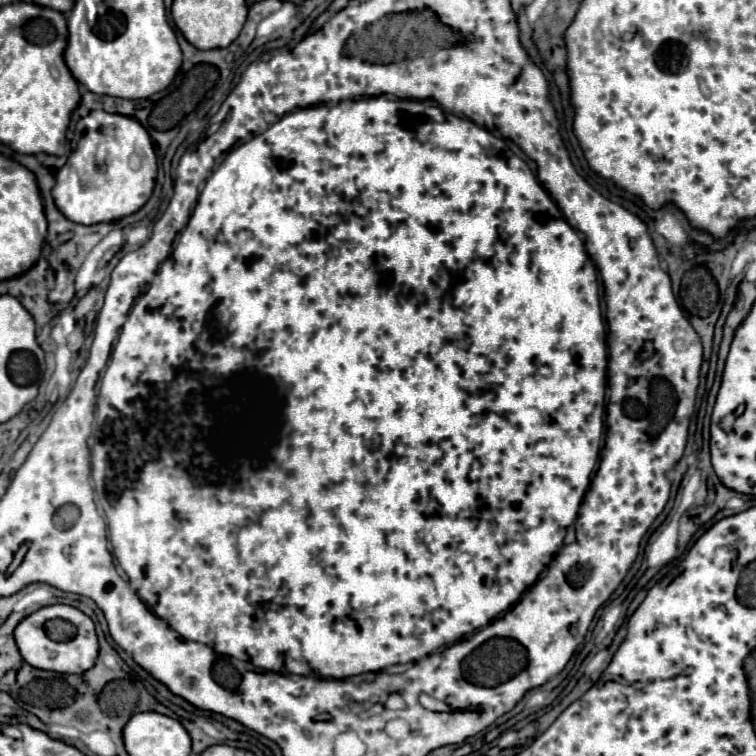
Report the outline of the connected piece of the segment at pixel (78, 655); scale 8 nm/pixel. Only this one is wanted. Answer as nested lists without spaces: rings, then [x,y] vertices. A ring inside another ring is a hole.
[[[54,604],[54,606],[44,606],[38,612],[26,616],[14,630],[14,640],[16,646],[22,654],[22,658],[40,670],[52,670],[52,672],[62,672],[62,674],[84,674],[86,670],[90,670],[96,662],[98,656],[98,638],[96,638],[96,630],[94,630],[94,622],[80,612],[78,608],[66,606],[66,604]],[[50,618],[66,618],[68,622],[72,622],[76,626],[76,636],[70,642],[52,642],[50,638],[46,638],[44,634],[44,622]]]

